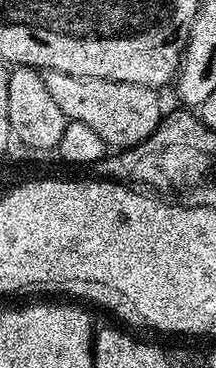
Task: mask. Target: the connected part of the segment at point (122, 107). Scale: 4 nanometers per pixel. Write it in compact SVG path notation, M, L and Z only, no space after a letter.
M46 70L43 74L47 92L71 122L82 122L95 128L106 147L137 146L158 130L163 117L158 91L143 84L127 84L115 80L99 80L91 76L67 76L67 72Z

